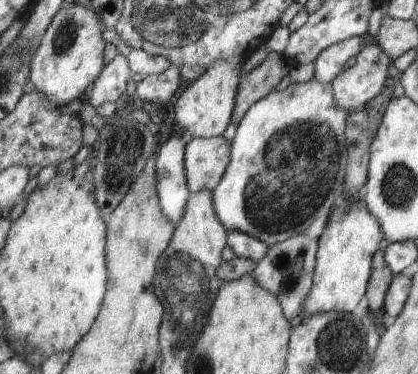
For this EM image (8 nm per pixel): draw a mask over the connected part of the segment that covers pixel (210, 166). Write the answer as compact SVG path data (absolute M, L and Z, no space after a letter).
M224 136L194 137L185 145L184 171L190 193L213 189L230 163L231 143Z

